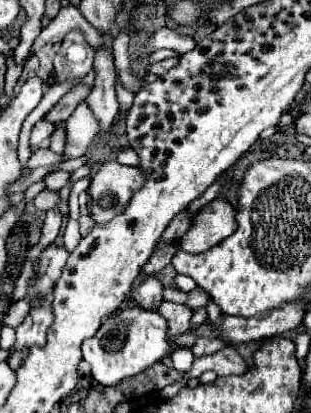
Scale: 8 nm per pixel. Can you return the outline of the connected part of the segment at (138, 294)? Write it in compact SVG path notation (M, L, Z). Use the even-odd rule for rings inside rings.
M145 277L139 287L135 287L131 291L131 299L139 305L139 307L149 307L149 305L159 305L161 303L161 293L163 293L163 285L155 279L155 277Z

